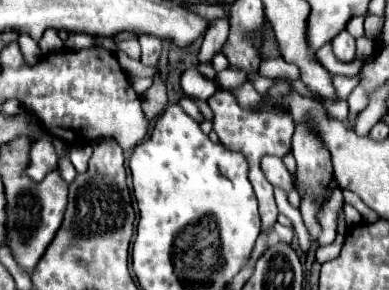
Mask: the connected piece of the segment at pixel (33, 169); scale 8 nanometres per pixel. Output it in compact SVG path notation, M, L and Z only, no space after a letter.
M42 133L40 141L32 143L30 147L30 159L28 159L28 167L26 167L26 175L38 183L42 181L50 171L54 171L58 165L58 155L54 151L52 145L52 135L50 133Z

